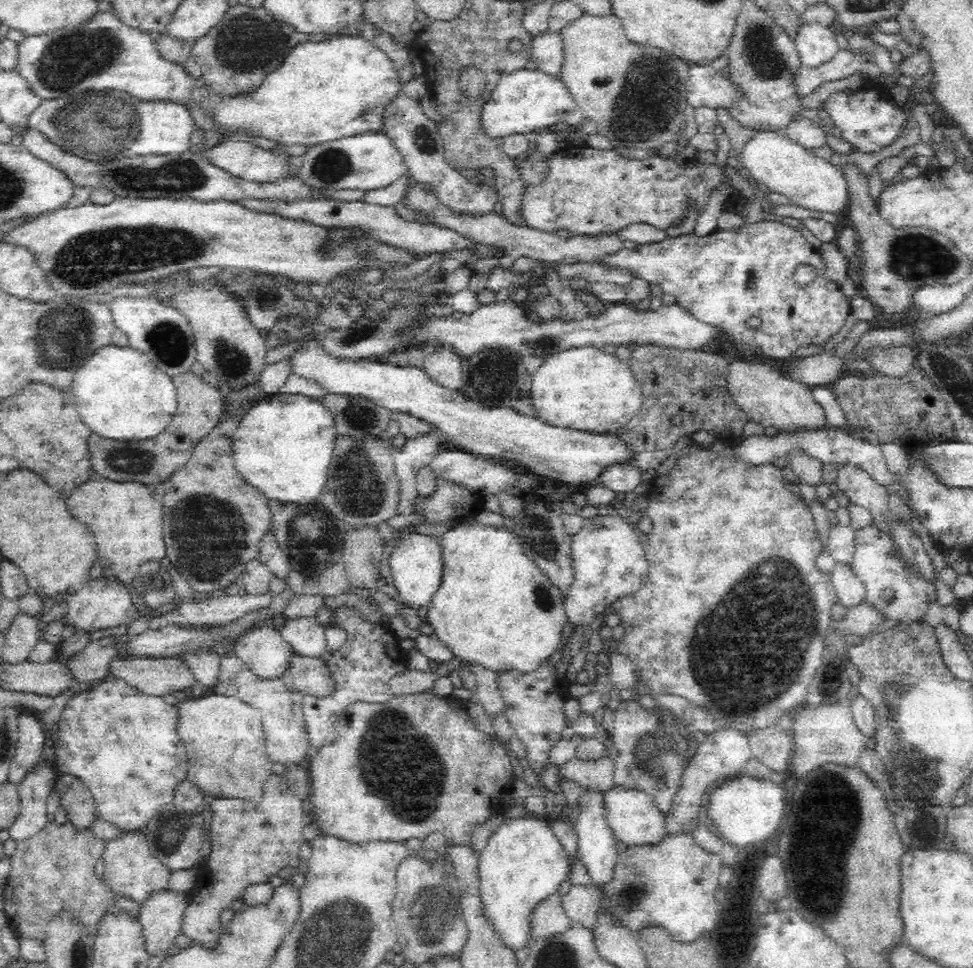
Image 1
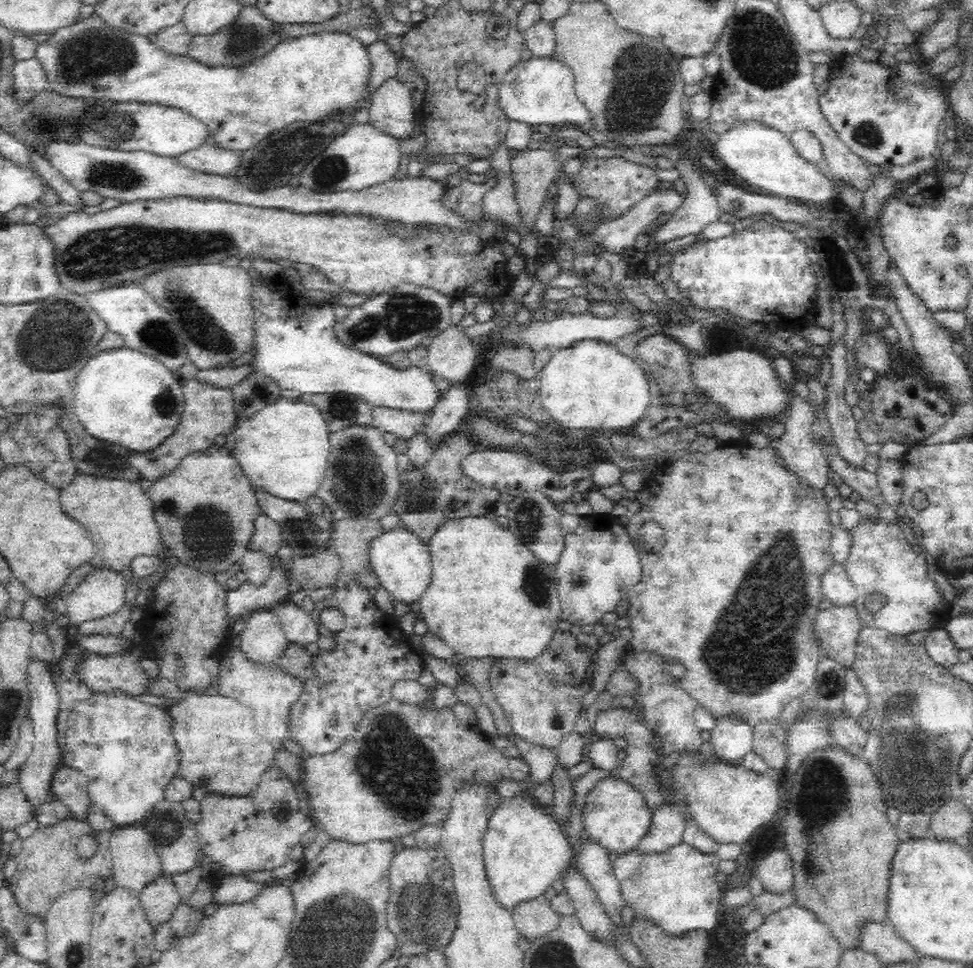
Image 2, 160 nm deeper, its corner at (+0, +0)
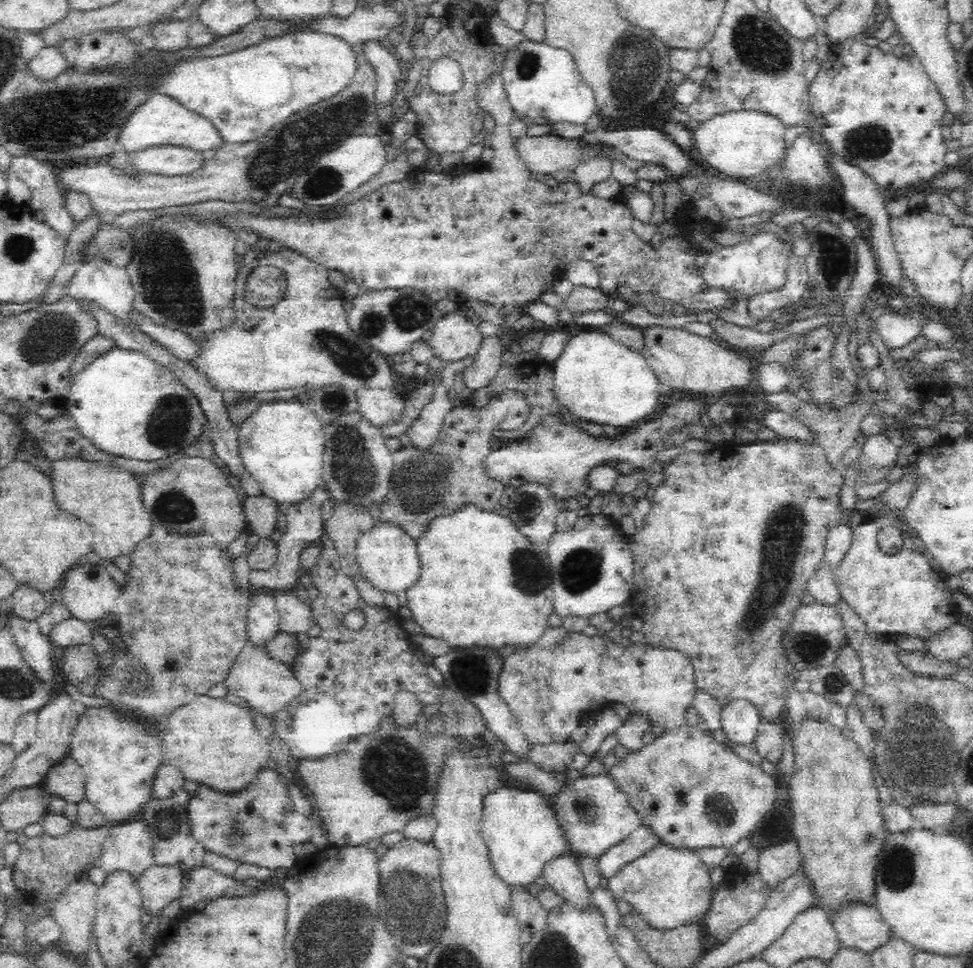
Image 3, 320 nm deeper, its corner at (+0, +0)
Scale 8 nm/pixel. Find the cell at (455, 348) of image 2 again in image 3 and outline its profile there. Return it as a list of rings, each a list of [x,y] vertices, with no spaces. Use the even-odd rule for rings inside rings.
[[[461,309],[444,315],[431,331],[428,343],[432,356],[442,364],[460,362],[466,356],[476,355],[483,339],[477,326]]]

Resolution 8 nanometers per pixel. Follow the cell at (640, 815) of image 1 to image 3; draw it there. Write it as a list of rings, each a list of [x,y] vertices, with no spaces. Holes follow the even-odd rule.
[[[610,774],[582,776],[548,798],[557,820],[567,835],[575,855],[602,856],[609,848],[623,842],[643,823],[631,797]]]

